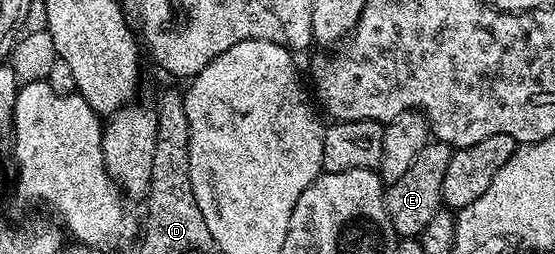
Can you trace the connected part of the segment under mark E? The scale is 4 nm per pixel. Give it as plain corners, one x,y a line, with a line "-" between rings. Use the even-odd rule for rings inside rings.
430,140
415,156
415,164
399,176
399,180
388,183
385,186
385,207
387,216
395,231
401,238
417,238
433,222
433,217
437,214
437,209
442,209
441,189
443,188
443,176
447,172
447,164
451,164
451,156
454,147
446,142

